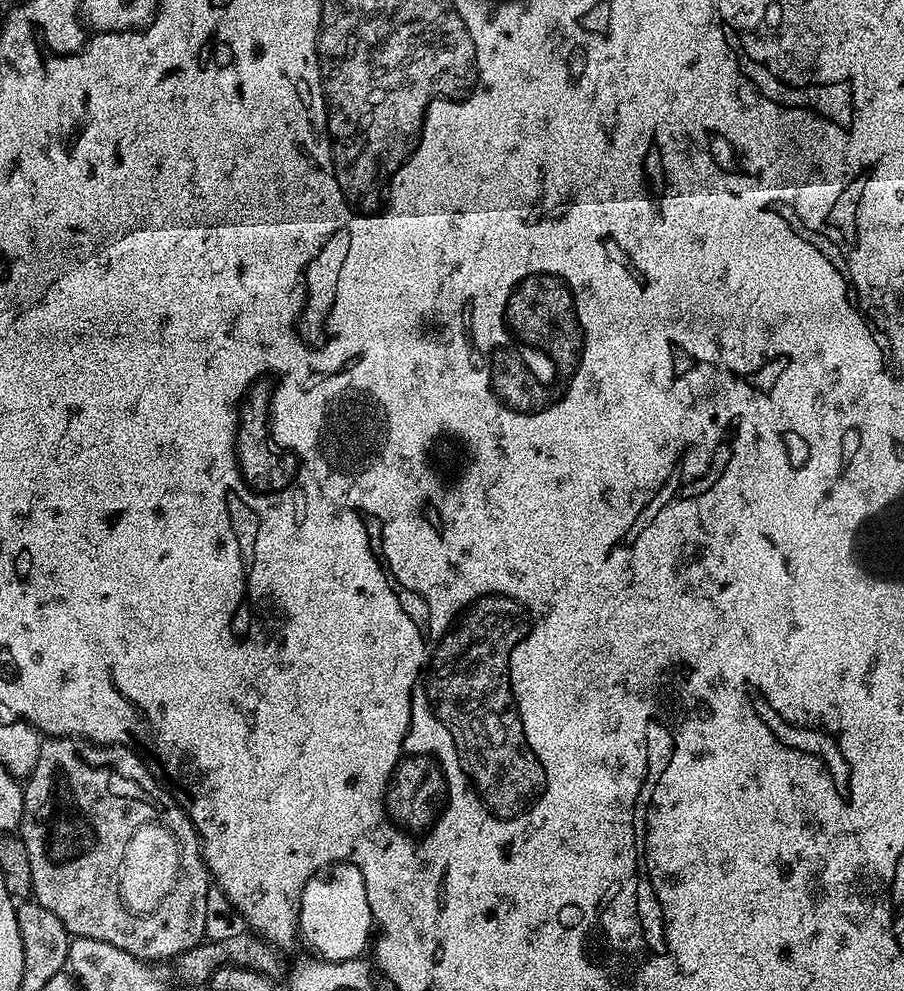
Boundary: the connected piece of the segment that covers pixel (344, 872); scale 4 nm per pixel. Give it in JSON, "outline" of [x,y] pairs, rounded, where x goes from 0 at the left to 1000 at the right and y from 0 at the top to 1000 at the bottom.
{"outline":[[[377,870],[345,884],[332,907],[333,943],[343,951],[353,966],[376,972],[397,968],[412,946],[415,928],[409,918],[407,894],[397,875]]]}

